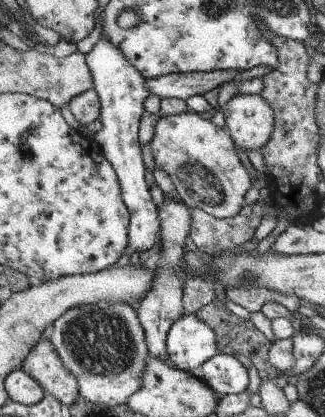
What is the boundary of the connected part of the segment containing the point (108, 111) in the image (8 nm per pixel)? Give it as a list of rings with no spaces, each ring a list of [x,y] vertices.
[[[100,37],[92,49],[85,54],[86,66],[90,70],[93,89],[100,103],[99,118],[102,127],[93,134],[93,140],[116,172],[120,186],[121,201],[126,210],[127,245],[138,254],[156,246],[159,242],[159,220],[157,207],[152,202],[149,188],[144,182],[144,165],[138,145],[138,122],[142,115],[142,104],[150,94],[144,86],[144,78],[132,68],[120,50],[106,38]]]

